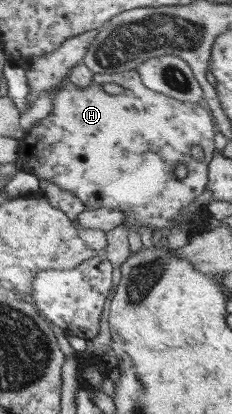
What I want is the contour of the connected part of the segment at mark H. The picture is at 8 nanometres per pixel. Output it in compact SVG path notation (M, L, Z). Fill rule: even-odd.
M137 69L119 74L96 74L95 82L91 84L91 86L87 86L87 88L79 88L79 84L71 84L71 81L67 80L65 84L56 89L50 97L53 106L51 113L42 121L37 122L34 127L27 132L25 138L19 141L18 160L21 162L21 170L49 180L58 185L62 190L68 190L82 201L87 210L112 208L113 210L123 211L123 213L127 215L125 216L124 222L124 225L127 227L127 232L128 228L138 231L141 226L148 227L151 231L159 230L160 228L170 228L173 231L173 235L165 234L164 238L172 237L174 242L177 242L178 239L185 242L190 239L190 236L205 232L201 230L207 227L207 221L211 219L211 212L207 210L206 206L202 208L202 212L197 210L197 220L193 220L193 223L189 221L185 222L185 220L181 220L181 223L178 223L175 218L177 218L177 216L181 217L183 210L187 210L187 208L195 202L195 198L199 198L199 196L205 192L210 182L210 162L213 160L216 150L215 124L213 124L213 116L209 114L209 110L205 110L203 106L199 106L197 103L185 103L181 100L166 96L165 94L150 90L143 84L143 80L141 80L141 76L139 76L139 71ZM107 83L120 86L123 88L123 92L117 96L107 94L107 92L103 90L103 84ZM193 146L199 146L203 150L204 158L202 160L195 160L195 158L193 158L193 154L191 154L191 152L193 152ZM181 163L184 164L188 173L186 177L179 179L175 177L173 172L175 172L175 166Z

